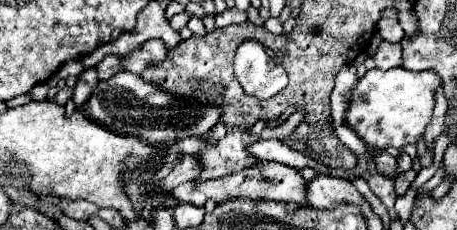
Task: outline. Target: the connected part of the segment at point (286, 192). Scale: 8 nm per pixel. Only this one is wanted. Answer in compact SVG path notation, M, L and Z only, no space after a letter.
M261 161L257 169L245 169L245 173L231 173L229 177L219 177L217 181L181 183L171 191L171 195L181 203L193 203L197 207L203 207L207 199L213 199L215 203L223 203L227 199L253 199L253 201L271 199L271 201L283 201L283 203L293 201L297 205L307 205L305 191L307 191L307 181L293 167L273 161Z

